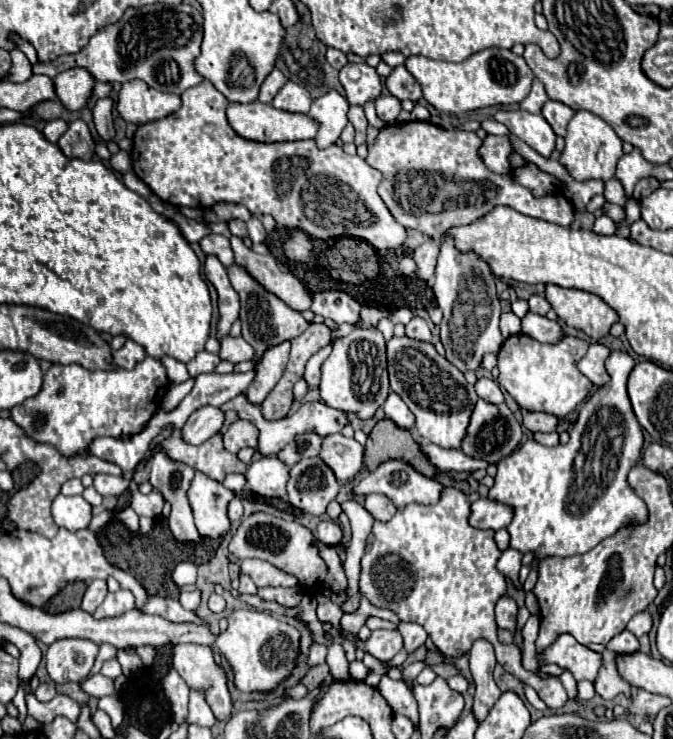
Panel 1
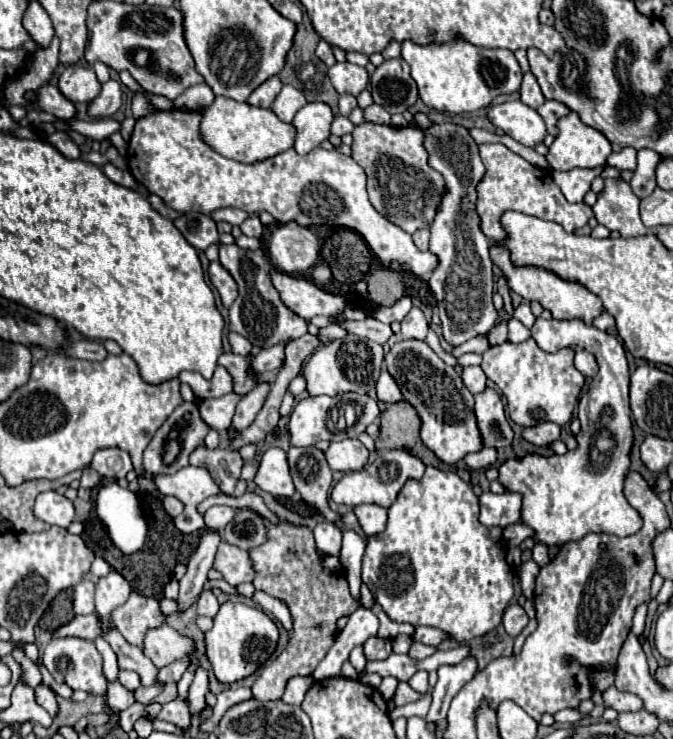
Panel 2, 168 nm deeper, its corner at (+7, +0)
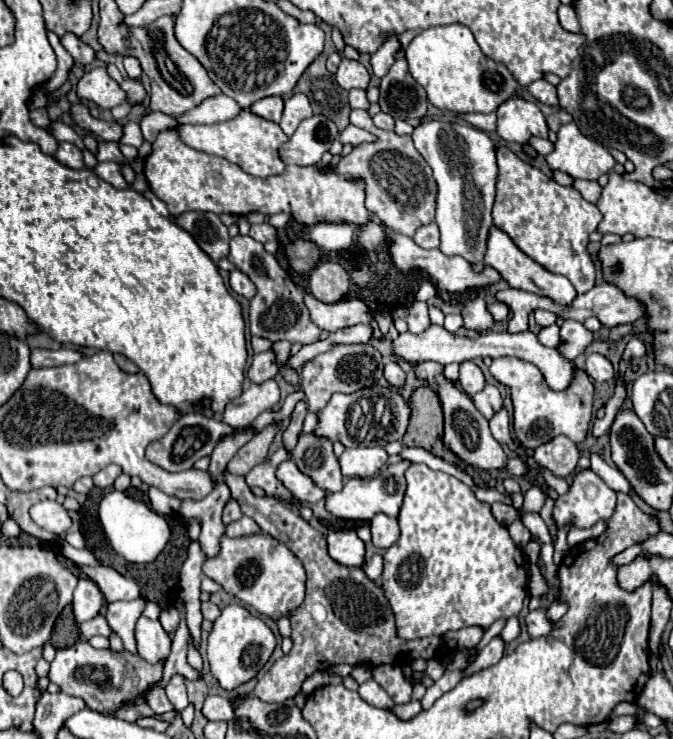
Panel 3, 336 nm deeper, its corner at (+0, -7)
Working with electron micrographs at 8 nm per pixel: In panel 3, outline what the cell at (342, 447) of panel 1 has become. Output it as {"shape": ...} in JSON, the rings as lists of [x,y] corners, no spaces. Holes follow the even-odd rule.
{"shape":[[[345,448],[339,456],[345,478],[369,478],[377,474],[385,462],[387,452],[383,448]]]}

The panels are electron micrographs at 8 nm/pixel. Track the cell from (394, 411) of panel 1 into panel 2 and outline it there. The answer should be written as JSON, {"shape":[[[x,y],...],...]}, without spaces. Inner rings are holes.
{"shape":[[[386,367],[382,369],[380,379],[376,383],[376,393],[378,393],[378,399],[384,401],[384,403],[396,403],[396,401],[402,399],[398,383],[394,381],[394,377],[390,377],[390,373],[388,373]]]}

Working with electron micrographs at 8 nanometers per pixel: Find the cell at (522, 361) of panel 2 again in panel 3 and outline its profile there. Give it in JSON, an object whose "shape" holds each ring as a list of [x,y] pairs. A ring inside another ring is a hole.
{"shape":[[[511,356],[495,358],[489,370],[497,382],[505,384],[511,390],[511,400],[515,406],[513,432],[525,448],[533,450],[539,444],[545,444],[559,434],[571,438],[573,442],[585,440],[589,432],[589,422],[593,416],[593,384],[581,368],[575,368],[577,372],[571,380],[571,386],[565,388],[563,392],[551,390],[541,370],[535,364],[529,364],[519,358],[511,358]]]}

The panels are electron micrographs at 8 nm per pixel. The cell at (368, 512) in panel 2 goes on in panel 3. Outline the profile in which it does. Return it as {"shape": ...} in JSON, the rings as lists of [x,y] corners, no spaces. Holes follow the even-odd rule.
{"shape":[[[375,514],[371,518],[369,526],[371,526],[371,542],[377,548],[389,548],[399,538],[397,520],[393,520],[393,518],[385,516],[385,514]]]}

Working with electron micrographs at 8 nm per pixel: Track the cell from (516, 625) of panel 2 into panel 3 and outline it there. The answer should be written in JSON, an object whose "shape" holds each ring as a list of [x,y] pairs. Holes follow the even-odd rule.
{"shape":[[[533,610],[525,616],[525,626],[527,626],[527,632],[531,638],[541,638],[541,636],[547,636],[553,628],[553,624],[545,618],[545,612],[543,610]]]}

